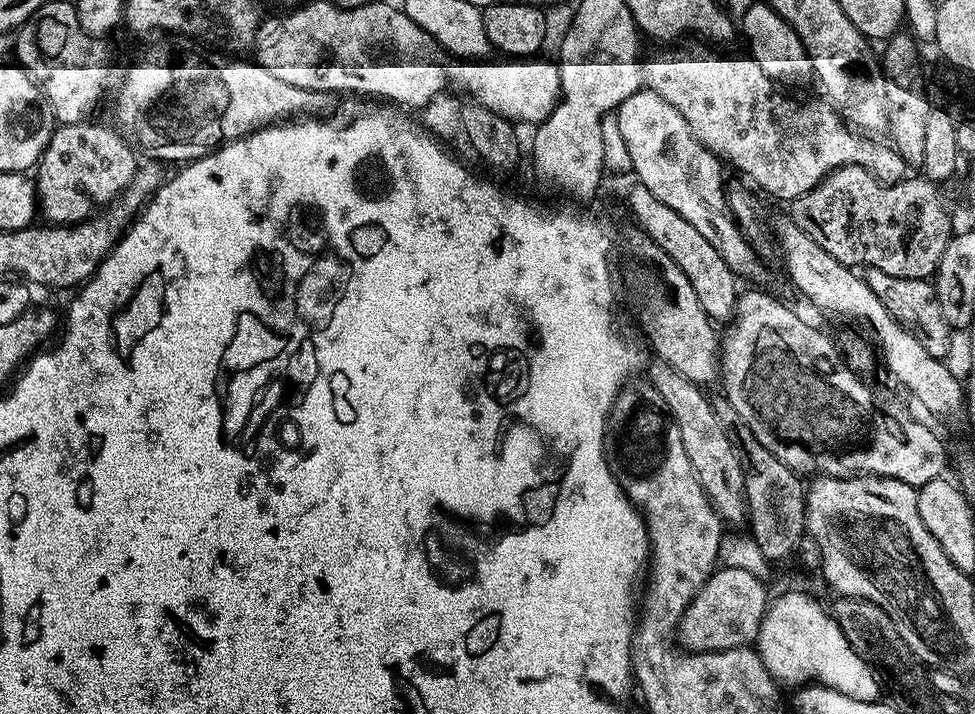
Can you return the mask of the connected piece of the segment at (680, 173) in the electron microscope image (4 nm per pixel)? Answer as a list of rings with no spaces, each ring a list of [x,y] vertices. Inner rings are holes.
[[[647,90],[630,94],[614,114],[618,118],[618,130],[622,130],[626,141],[626,150],[630,150],[632,172],[642,187],[650,190],[654,198],[666,202],[670,210],[678,210],[678,214],[722,254],[722,262],[726,262],[737,277],[758,275],[760,260],[748,245],[749,237],[737,224],[728,205],[721,161],[700,145],[690,126],[686,126],[686,118],[682,118],[666,98]]]

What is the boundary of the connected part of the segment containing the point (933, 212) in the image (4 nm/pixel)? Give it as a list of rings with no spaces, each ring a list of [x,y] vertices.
[[[842,166],[834,169],[818,186],[814,186],[814,190],[810,190],[806,194],[791,200],[787,205],[786,212],[794,222],[798,222],[800,229],[806,230],[806,234],[810,234],[810,238],[814,238],[814,242],[818,242],[818,246],[822,246],[822,250],[826,250],[826,254],[831,254],[833,258],[838,258],[838,262],[847,264],[853,270],[877,268],[885,271],[886,274],[894,274],[896,278],[928,280],[935,277],[936,267],[942,258],[942,250],[946,250],[946,246],[952,241],[954,235],[952,212],[948,209],[947,198],[940,193],[942,191],[941,185],[935,184],[932,180],[925,180],[923,175],[920,174],[911,176],[909,175],[907,178],[898,181],[897,184],[882,184],[876,179],[875,174],[867,172],[862,166]]]

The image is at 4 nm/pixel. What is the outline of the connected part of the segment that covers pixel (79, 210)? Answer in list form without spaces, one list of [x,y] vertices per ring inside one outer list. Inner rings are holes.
[[[81,122],[65,124],[53,131],[52,138],[44,153],[40,155],[40,163],[34,172],[38,208],[52,226],[81,224],[89,219],[97,210],[112,203],[121,192],[128,189],[138,167],[137,153],[131,144],[120,135],[115,127],[107,128],[104,124]]]

